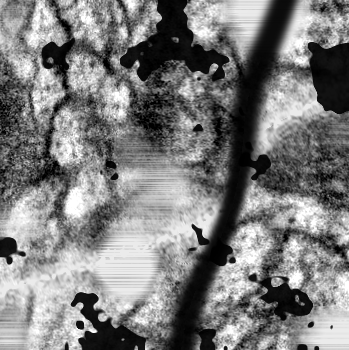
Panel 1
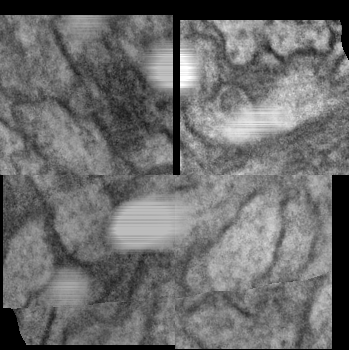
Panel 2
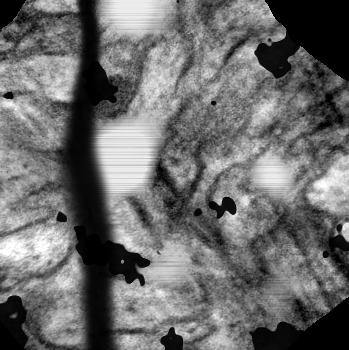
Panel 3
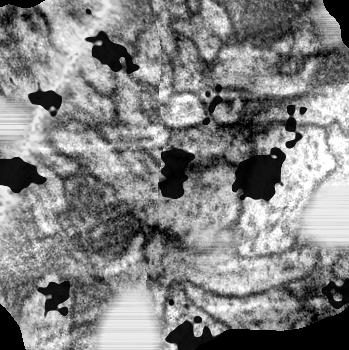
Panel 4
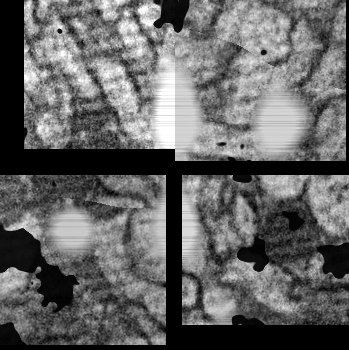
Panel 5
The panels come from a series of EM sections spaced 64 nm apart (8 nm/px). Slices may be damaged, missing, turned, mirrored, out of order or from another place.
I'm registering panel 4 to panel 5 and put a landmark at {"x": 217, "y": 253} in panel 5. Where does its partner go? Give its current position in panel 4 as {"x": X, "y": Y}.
{"x": 207, "y": 62}

